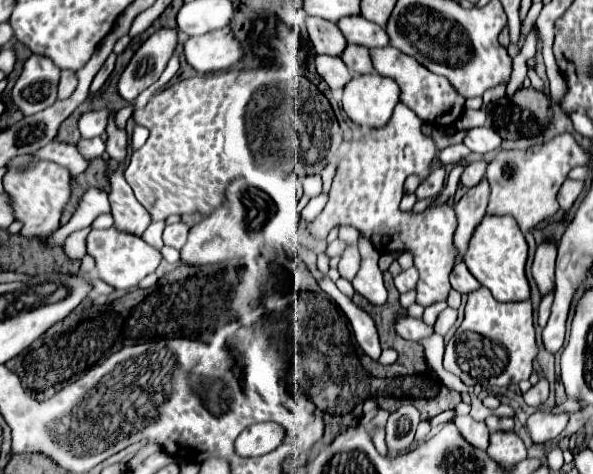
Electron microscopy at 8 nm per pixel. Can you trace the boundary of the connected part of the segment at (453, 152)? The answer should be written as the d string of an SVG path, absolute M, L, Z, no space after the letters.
M459 143L459 145L451 145L451 147L445 147L445 149L439 151L439 159L441 159L441 163L445 163L445 165L461 163L461 161L465 161L469 155L471 155L471 151L469 151L463 143Z

